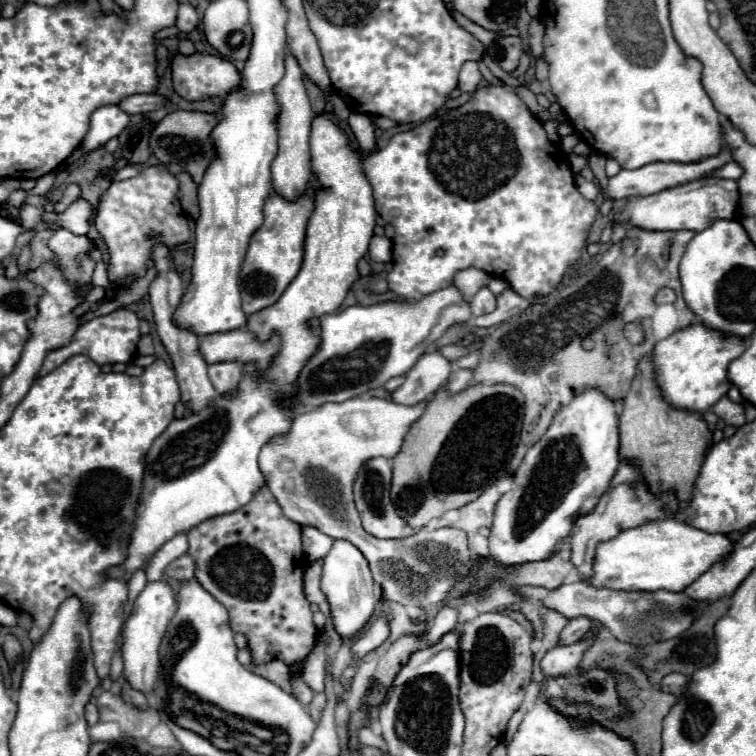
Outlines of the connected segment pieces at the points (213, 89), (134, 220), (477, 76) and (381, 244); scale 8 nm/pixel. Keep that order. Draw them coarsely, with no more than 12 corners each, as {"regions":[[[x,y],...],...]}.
{"regions":[[[174,54],[174,90],[186,102],[240,88],[234,64],[210,54]],[[152,166],[112,182],[94,226],[110,280],[140,278],[150,234],[186,242],[178,180]],[[474,60],[460,70],[458,88],[474,92],[482,74]],[[374,236],[368,254],[376,262],[392,260],[392,242]]]}

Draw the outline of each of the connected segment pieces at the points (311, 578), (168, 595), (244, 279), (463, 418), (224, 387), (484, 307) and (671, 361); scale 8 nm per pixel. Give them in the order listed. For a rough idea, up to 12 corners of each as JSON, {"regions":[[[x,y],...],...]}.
{"regions":[[[322,560],[312,562],[304,574],[304,594],[320,604],[330,618],[330,604],[320,590]],[[148,582],[124,624],[124,676],[150,692],[176,598]],[[316,188],[266,198],[240,270],[242,310],[274,304],[300,272]],[[514,386],[440,388],[394,456],[410,528],[476,500],[522,426]],[[240,362],[208,366],[208,378],[220,394],[234,392]],[[486,286],[470,300],[474,316],[496,308],[496,296]],[[690,324],[652,350],[662,396],[704,414],[748,340]]]}

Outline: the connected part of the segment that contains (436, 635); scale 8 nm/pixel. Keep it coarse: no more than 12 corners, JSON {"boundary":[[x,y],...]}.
{"boundary":[[450,604],[438,610],[426,632],[426,644],[436,644],[456,628],[458,610]]}

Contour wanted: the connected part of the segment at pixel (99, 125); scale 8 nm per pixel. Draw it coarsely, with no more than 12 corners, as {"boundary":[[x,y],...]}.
{"boundary":[[102,106],[90,116],[82,154],[102,148],[130,122],[118,106]]}

